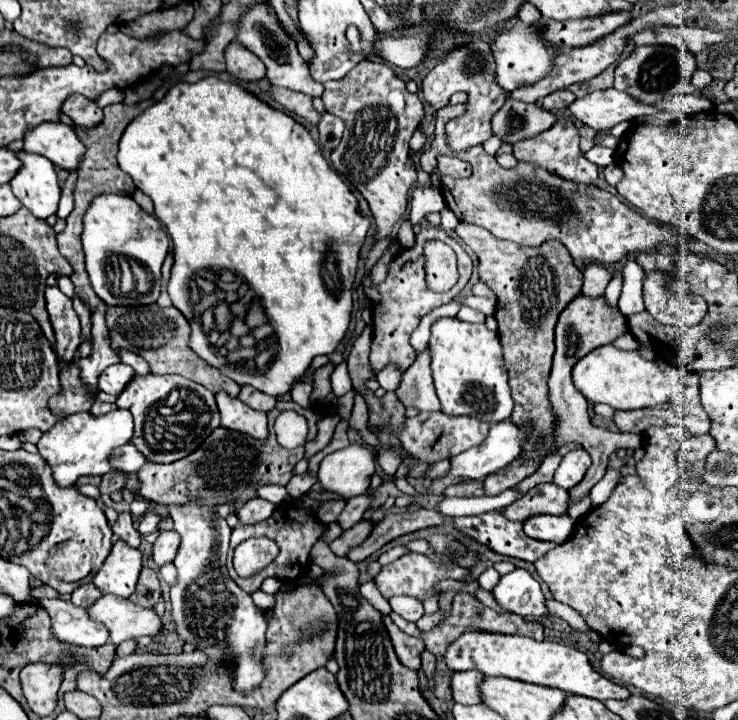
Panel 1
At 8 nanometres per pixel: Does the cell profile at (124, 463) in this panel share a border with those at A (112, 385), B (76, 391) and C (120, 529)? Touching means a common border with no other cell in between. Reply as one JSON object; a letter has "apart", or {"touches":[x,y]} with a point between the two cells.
{"A":"apart","B":"apart","C":"apart"}

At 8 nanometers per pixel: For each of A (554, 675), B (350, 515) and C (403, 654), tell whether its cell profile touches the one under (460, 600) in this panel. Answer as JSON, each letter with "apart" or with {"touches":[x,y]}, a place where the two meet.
{"A":{"touches":[493,632]},"B":"apart","C":{"touches":[405,632]}}

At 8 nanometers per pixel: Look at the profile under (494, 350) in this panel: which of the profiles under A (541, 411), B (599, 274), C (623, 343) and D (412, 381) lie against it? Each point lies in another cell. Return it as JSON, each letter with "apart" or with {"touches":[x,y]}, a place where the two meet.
{"A":{"touches":[507,374]},"B":"apart","C":"apart","D":{"touches":[432,379]}}

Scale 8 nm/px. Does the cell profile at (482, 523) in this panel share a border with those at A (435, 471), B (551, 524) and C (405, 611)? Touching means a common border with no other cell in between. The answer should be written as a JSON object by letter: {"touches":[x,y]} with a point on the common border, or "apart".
{"A":"apart","B":{"touches":[536,538]},"C":"apart"}

